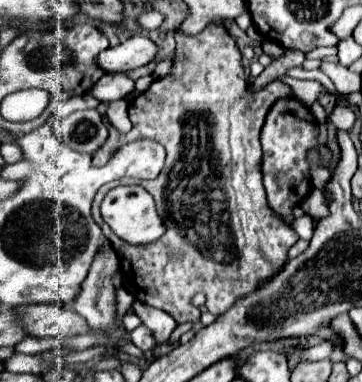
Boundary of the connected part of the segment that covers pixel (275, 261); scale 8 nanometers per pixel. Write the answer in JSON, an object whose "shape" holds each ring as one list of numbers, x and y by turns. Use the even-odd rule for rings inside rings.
{"shape":[[212,21,194,37,176,33,176,49,178,59,172,71,164,79,156,79,144,93,136,95,130,101,128,113,132,129,124,135,116,135,116,141,130,143,138,139,152,139,164,143,166,149,166,165,162,175,154,181,138,181,138,185,154,195,158,209,166,211,168,231,164,237,160,237,160,241,138,245,138,275,126,273,124,277,124,285,138,287,124,289,128,289,138,301,164,309,178,323,184,323,188,313,198,317,196,307,192,307,192,297,196,293,204,293,208,297,210,313,218,317,228,311,238,299,248,297,250,293,260,289,288,263,288,251,298,241,298,235,290,229,290,225,278,221,278,217,266,203,260,173,260,129,270,107,278,99,294,97,294,91,292,87,276,79,262,91,248,93,244,67,240,63,240,49,228,35,222,21]]}

